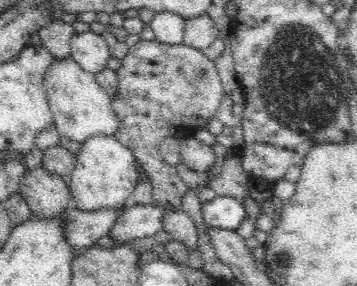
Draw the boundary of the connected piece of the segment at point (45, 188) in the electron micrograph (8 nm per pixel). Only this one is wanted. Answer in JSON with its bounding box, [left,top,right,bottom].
[20,166,72,218]

